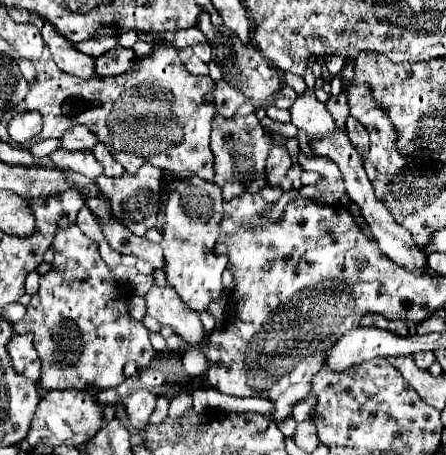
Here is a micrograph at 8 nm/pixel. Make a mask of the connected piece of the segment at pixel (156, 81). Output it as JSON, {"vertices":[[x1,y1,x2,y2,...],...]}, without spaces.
{"vertices":[[155,47,155,55,143,57,143,69,123,77,83,81,59,70,50,57,44,56,35,67,37,79,29,85,25,103,27,109,39,109,45,119,39,139,59,139,69,127,81,123,107,145,127,173,137,173,143,163,159,163,163,171,175,173,181,181,193,177,213,181,215,161,209,149,209,135,211,117,217,109,209,93,215,83,209,75,195,77,187,73,177,49]]}

